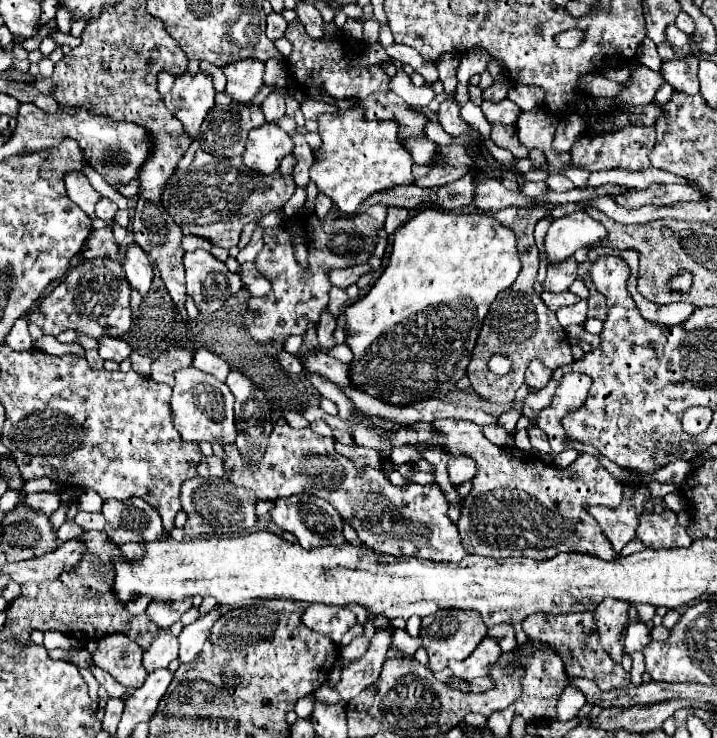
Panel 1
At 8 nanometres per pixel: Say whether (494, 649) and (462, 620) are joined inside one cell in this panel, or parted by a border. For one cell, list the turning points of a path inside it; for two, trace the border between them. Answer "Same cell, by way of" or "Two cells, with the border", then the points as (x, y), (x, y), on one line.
Two cells, with the border (448, 666), (450, 660), (464, 661), (467, 659), (475, 651), (477, 645), (480, 645), (481, 641), (488, 636)

